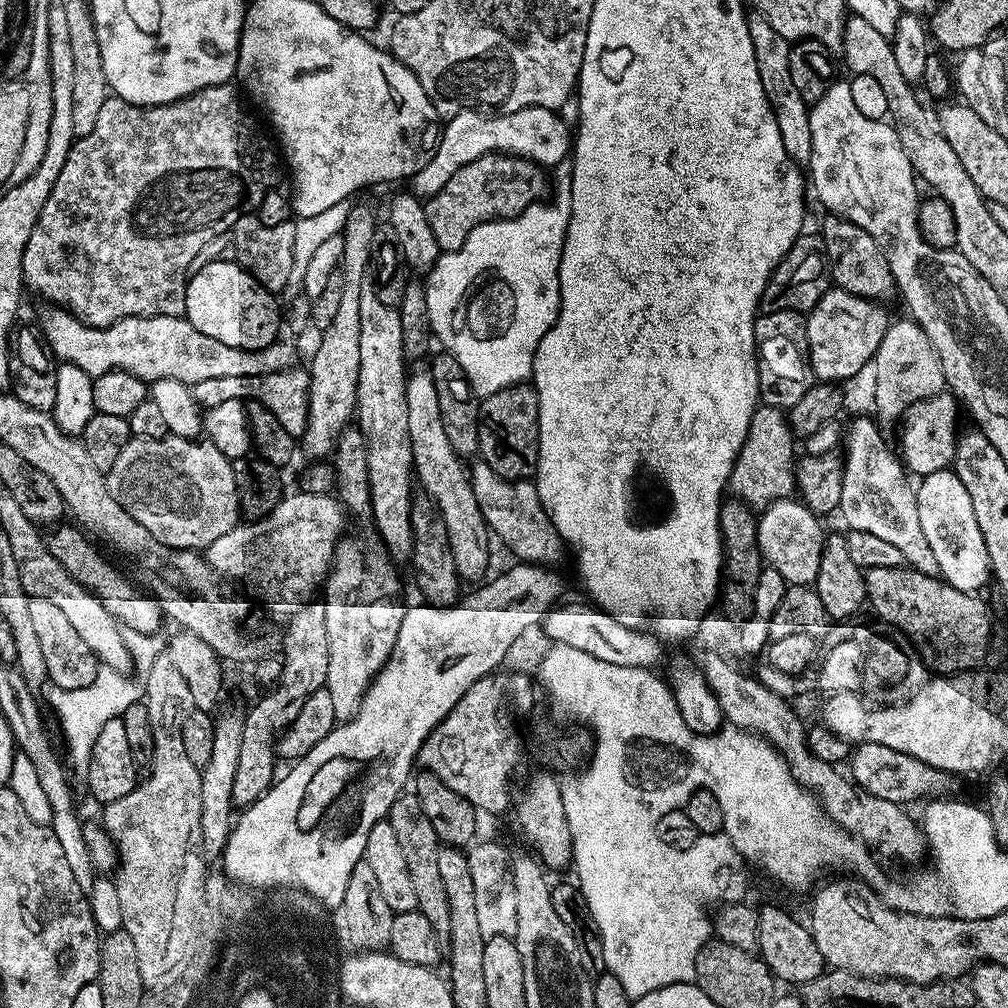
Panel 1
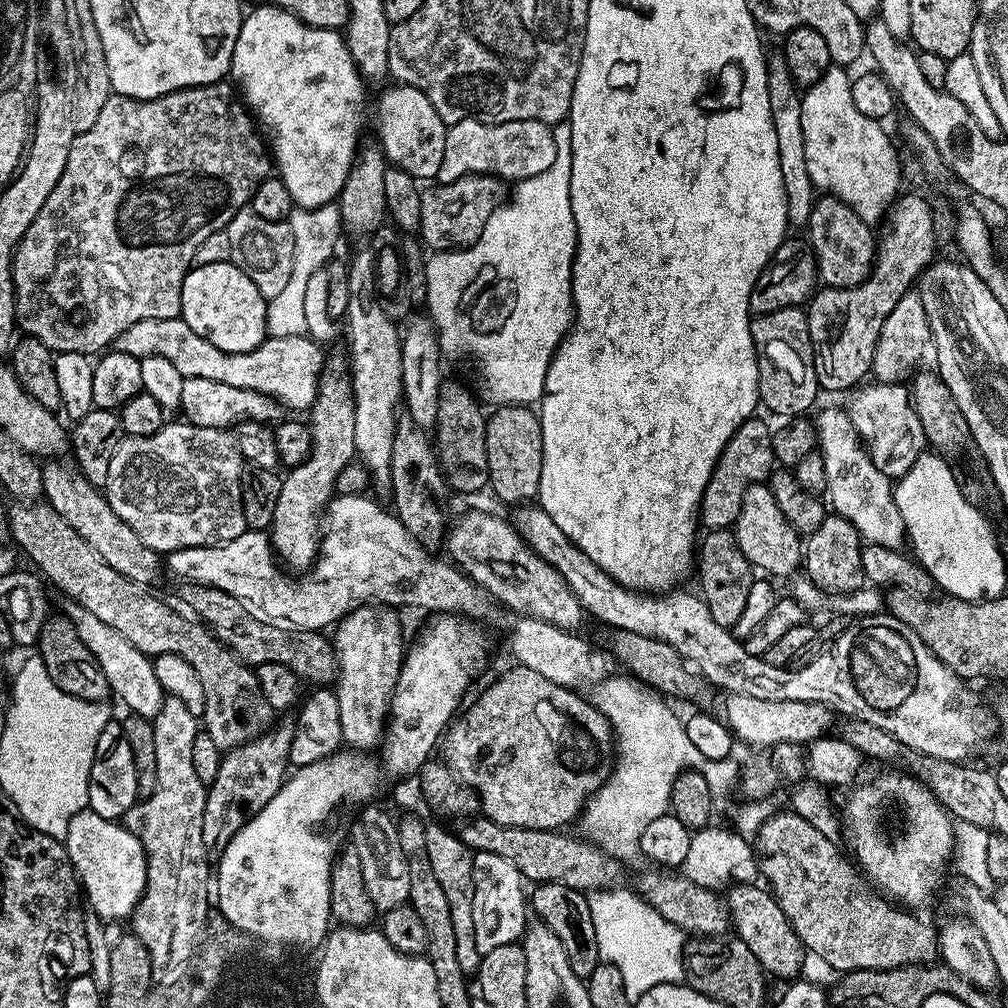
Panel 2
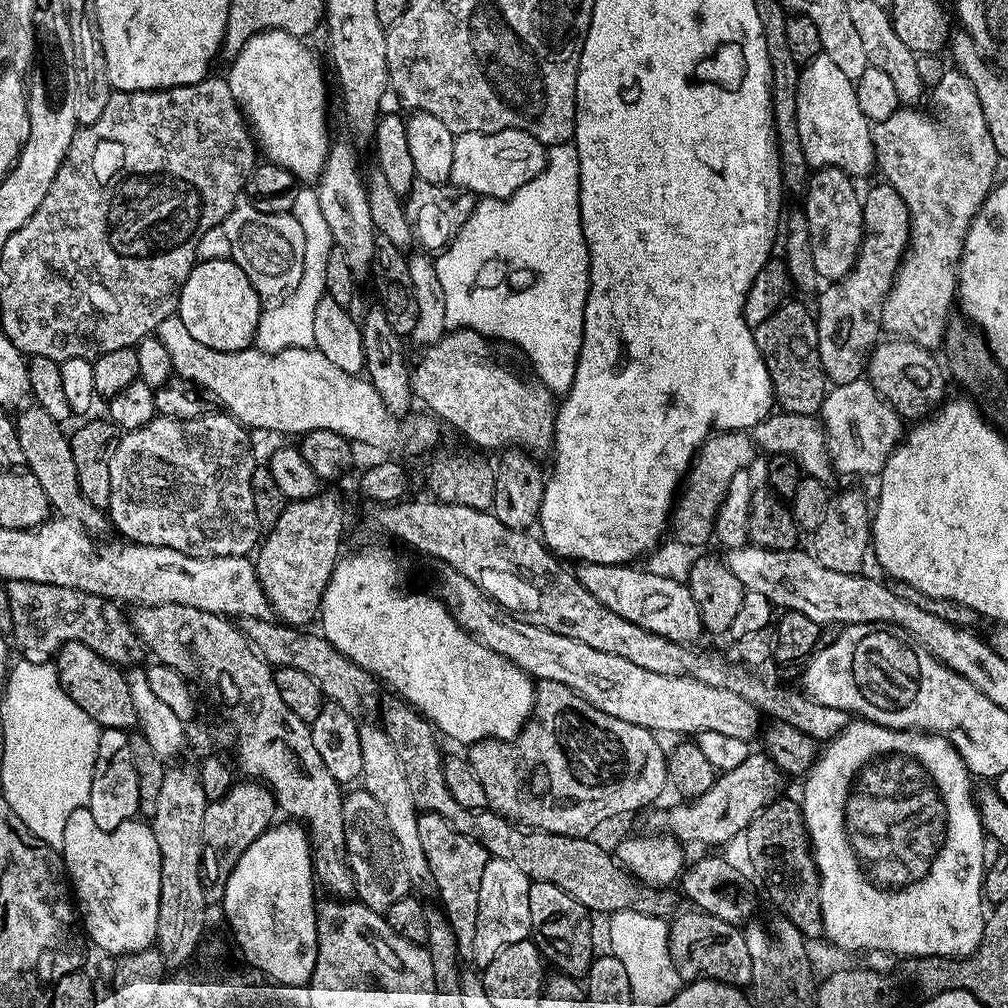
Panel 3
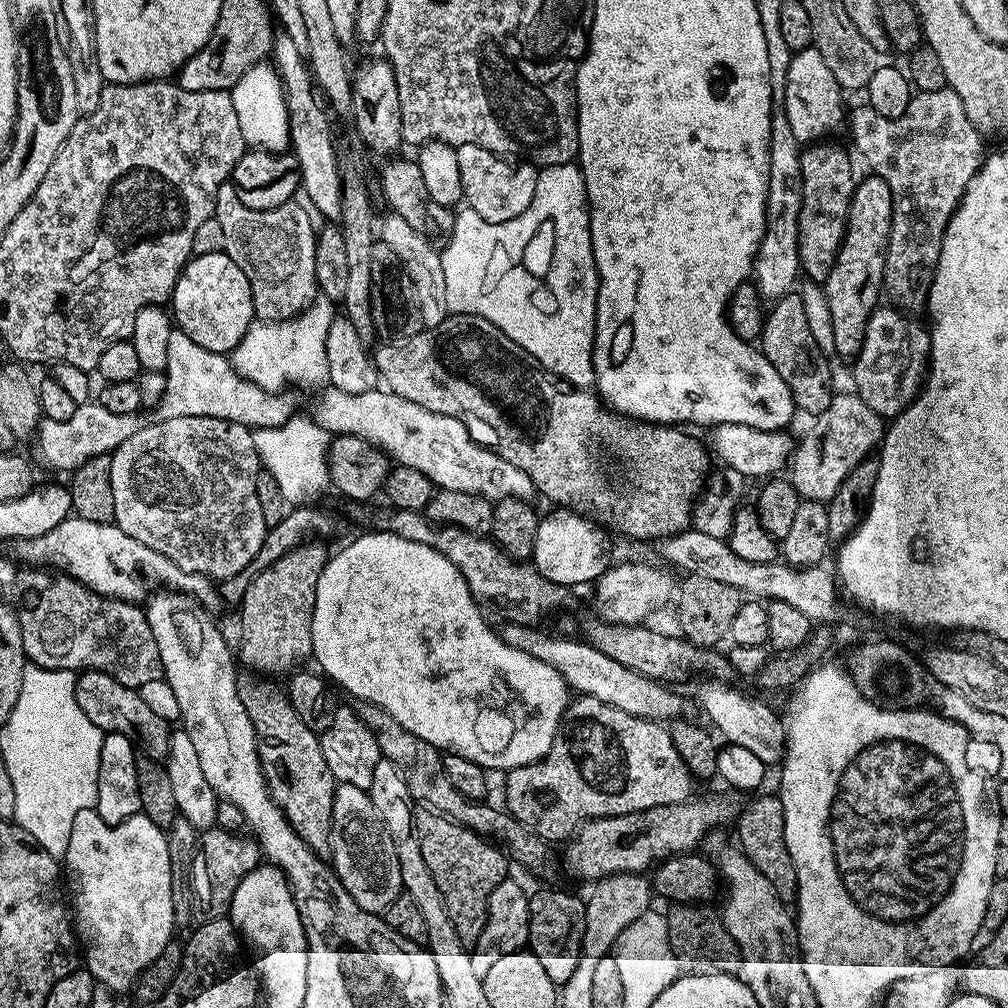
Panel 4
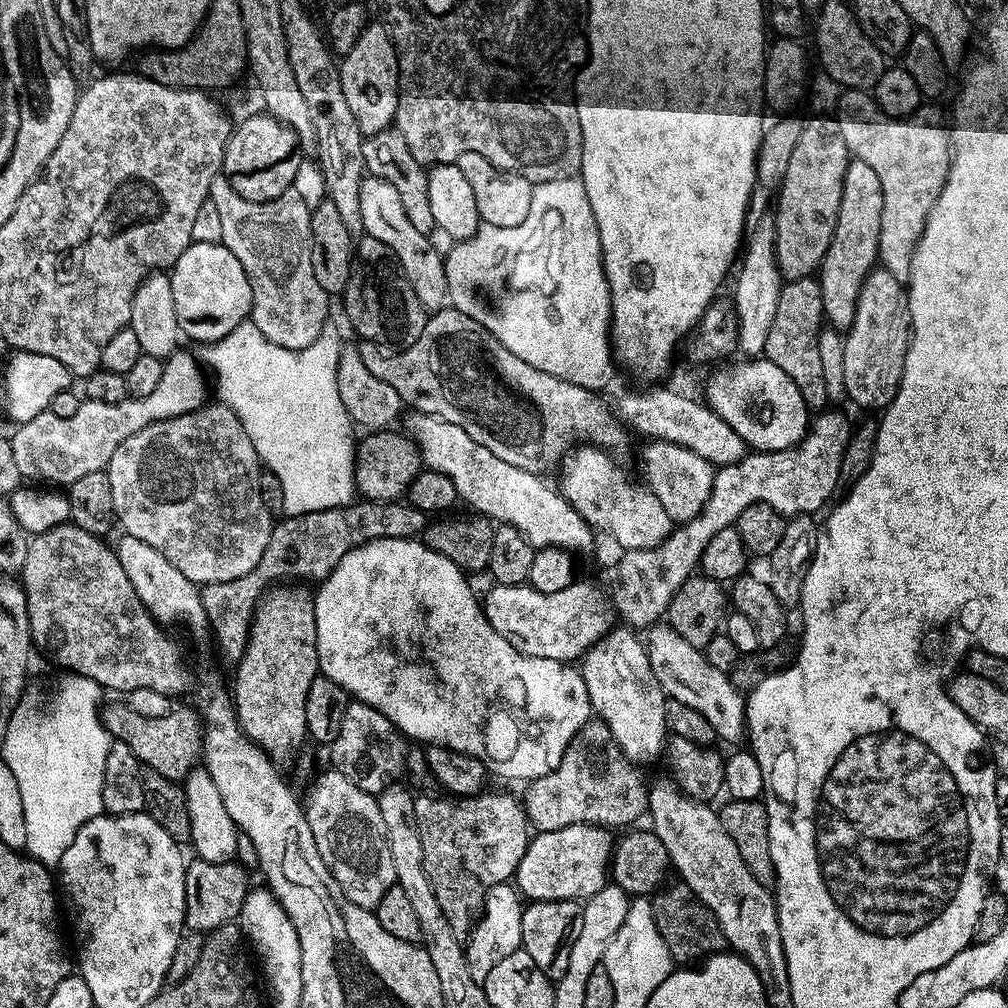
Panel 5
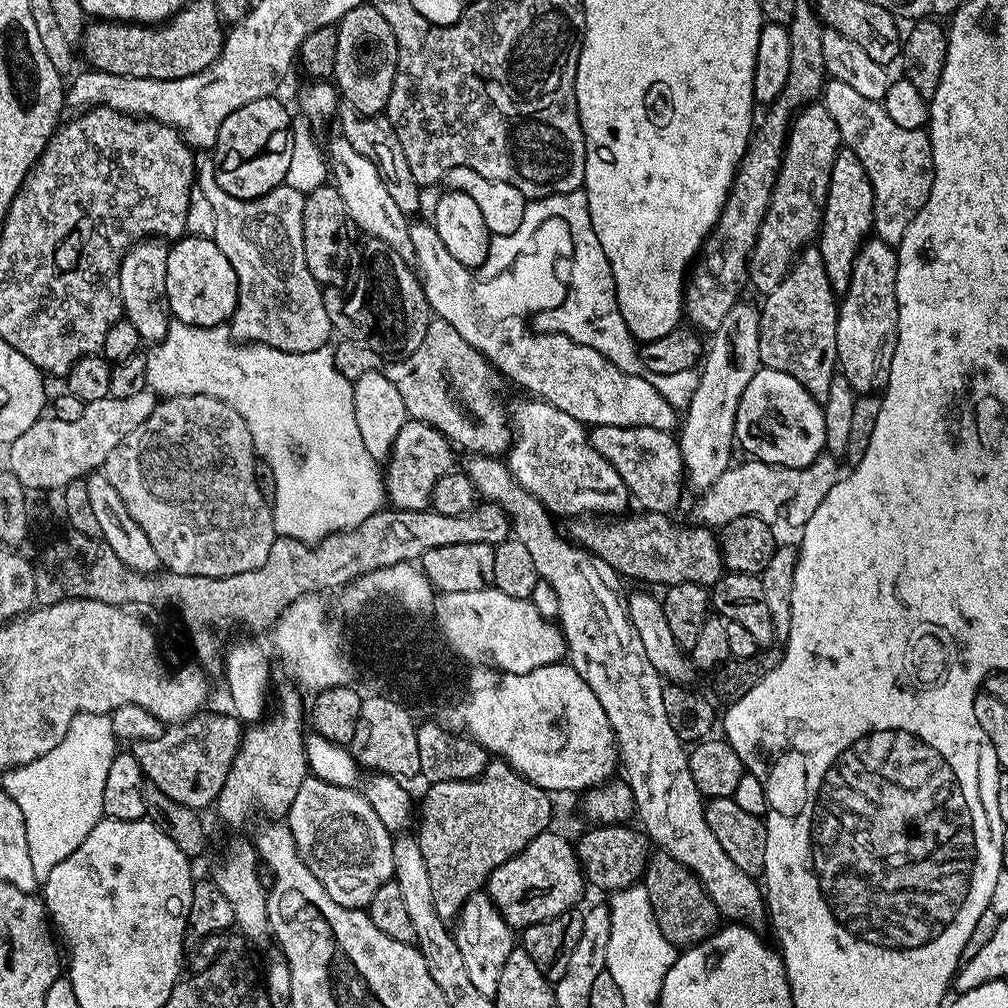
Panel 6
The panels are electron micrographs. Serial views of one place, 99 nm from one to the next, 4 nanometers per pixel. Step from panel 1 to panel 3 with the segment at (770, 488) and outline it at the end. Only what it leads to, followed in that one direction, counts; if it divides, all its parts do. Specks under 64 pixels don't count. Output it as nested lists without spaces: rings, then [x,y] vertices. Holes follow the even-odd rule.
[[[737,430],[734,432],[717,432],[705,440],[703,446],[696,451],[696,459],[692,462],[692,467],[688,469],[687,476],[682,481],[682,487],[677,495],[675,505],[670,517],[670,532],[678,542],[684,542],[689,546],[703,549],[707,540],[713,539],[716,531],[716,515],[722,506],[722,502],[728,493],[730,482],[734,474],[745,471],[748,463],[758,456],[758,449],[752,442],[751,435],[747,431]]]

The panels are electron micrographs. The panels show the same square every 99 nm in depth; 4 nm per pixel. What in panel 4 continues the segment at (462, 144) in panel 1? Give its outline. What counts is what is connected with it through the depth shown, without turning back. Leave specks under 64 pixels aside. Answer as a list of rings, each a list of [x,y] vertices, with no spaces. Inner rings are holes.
[[[463,144],[456,149],[458,174],[462,174],[462,190],[467,207],[474,209],[486,222],[501,224],[518,218],[530,206],[536,189],[537,165],[531,162],[513,162],[498,156],[482,146]]]

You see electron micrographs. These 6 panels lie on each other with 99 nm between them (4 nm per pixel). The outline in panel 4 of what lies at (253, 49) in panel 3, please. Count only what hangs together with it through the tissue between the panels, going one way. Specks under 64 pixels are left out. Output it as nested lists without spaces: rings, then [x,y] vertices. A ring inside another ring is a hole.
[[[261,62],[246,70],[241,80],[231,89],[234,111],[238,113],[238,126],[249,149],[262,152],[287,153],[292,134],[288,121],[288,107],[284,101],[284,85],[273,65]]]

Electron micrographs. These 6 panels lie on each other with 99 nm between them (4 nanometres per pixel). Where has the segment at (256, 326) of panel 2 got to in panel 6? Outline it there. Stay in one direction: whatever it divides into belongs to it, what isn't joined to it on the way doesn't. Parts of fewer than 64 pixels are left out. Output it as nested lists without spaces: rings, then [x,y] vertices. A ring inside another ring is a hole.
[[[185,235],[168,248],[166,298],[169,313],[184,324],[219,328],[231,321],[238,302],[238,278],[215,239]]]

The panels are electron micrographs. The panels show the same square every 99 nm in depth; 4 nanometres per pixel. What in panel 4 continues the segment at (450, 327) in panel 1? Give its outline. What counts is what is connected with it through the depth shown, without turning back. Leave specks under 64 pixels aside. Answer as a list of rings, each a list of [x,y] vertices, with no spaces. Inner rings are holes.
[[[579,163],[541,167],[530,206],[526,206],[526,210],[510,222],[486,222],[486,218],[482,218],[472,208],[464,206],[460,210],[460,213],[455,213],[452,230],[447,237],[448,245],[443,246],[440,253],[443,275],[446,278],[449,313],[486,318],[486,322],[490,322],[495,328],[502,330],[506,338],[513,340],[523,355],[531,358],[547,372],[554,373],[558,379],[566,381],[574,388],[591,389],[596,382],[592,351],[600,275],[596,272],[594,262],[588,195],[584,185],[584,172]],[[540,236],[544,236],[544,240],[552,240],[552,236],[560,240],[560,272],[556,272],[556,264],[552,264],[556,248],[548,244],[548,284],[536,284],[532,276],[501,276],[501,272],[524,272],[524,264],[520,264],[520,256],[524,256],[524,244],[528,244],[528,240],[536,240],[536,248],[540,248]]]

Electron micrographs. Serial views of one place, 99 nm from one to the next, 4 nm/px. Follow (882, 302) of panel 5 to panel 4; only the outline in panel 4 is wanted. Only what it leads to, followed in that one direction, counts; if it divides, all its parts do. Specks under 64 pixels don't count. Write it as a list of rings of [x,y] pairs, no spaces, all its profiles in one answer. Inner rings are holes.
[[[877,306],[870,314],[864,341],[854,357],[852,380],[857,396],[882,418],[900,413],[922,387],[928,363],[928,328],[911,320],[907,311],[895,306]]]

